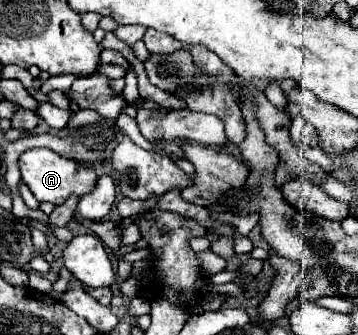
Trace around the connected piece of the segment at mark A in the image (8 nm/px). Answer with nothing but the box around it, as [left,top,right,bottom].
[19,147,99,205]

